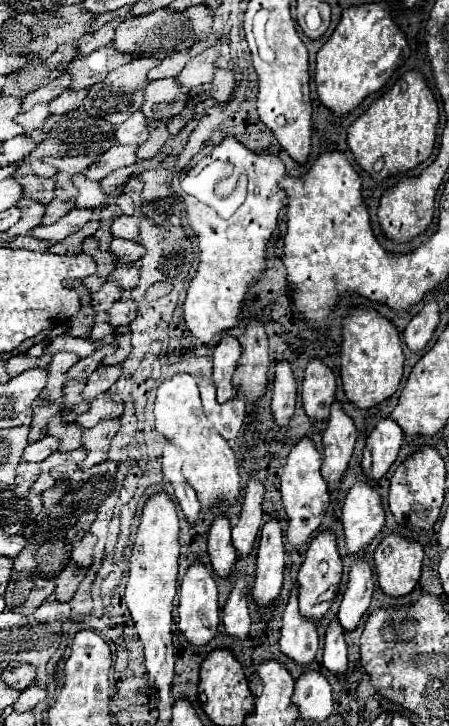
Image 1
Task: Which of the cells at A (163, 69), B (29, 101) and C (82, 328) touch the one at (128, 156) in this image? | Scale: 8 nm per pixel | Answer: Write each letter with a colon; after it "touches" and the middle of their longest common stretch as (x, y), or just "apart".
A: apart
B: apart
C: apart

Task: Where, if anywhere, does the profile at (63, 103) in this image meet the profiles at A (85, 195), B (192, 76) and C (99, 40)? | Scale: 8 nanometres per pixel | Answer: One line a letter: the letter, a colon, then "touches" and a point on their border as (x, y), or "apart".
A: apart
B: apart
C: apart

